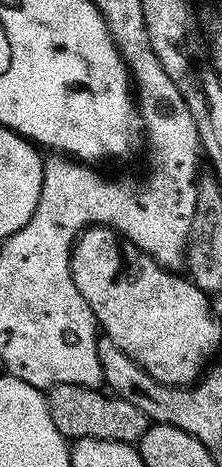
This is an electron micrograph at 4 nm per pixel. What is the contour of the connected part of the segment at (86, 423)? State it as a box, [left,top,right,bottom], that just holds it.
[47,384,150,445]

